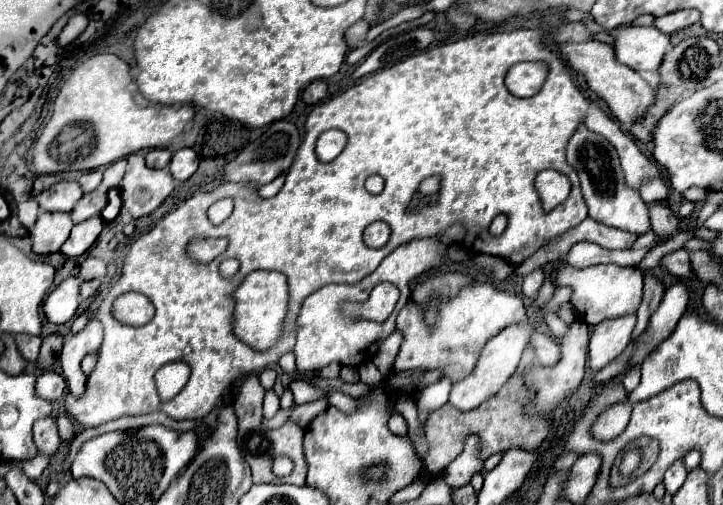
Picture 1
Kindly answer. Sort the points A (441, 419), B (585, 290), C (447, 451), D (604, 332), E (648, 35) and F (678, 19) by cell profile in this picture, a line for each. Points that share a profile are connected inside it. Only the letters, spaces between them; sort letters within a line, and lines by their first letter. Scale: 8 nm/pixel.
A C
B
D
E
F

